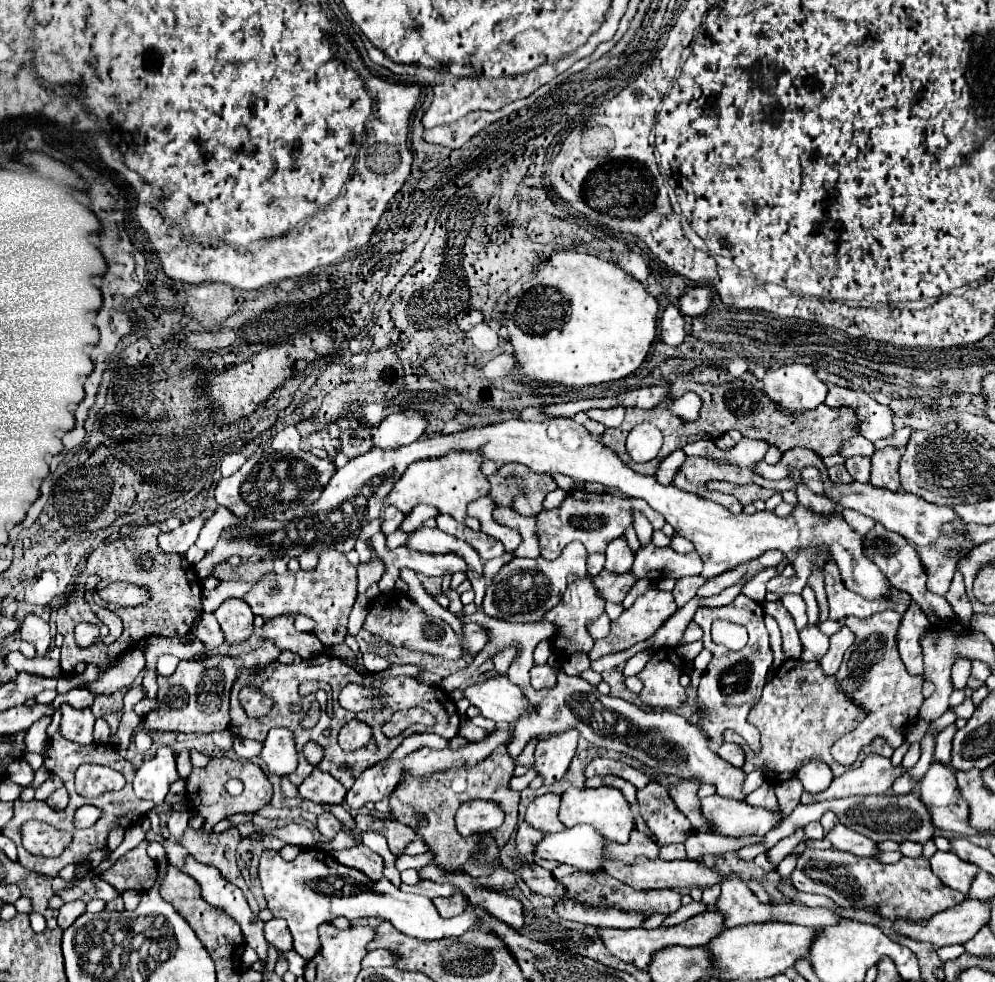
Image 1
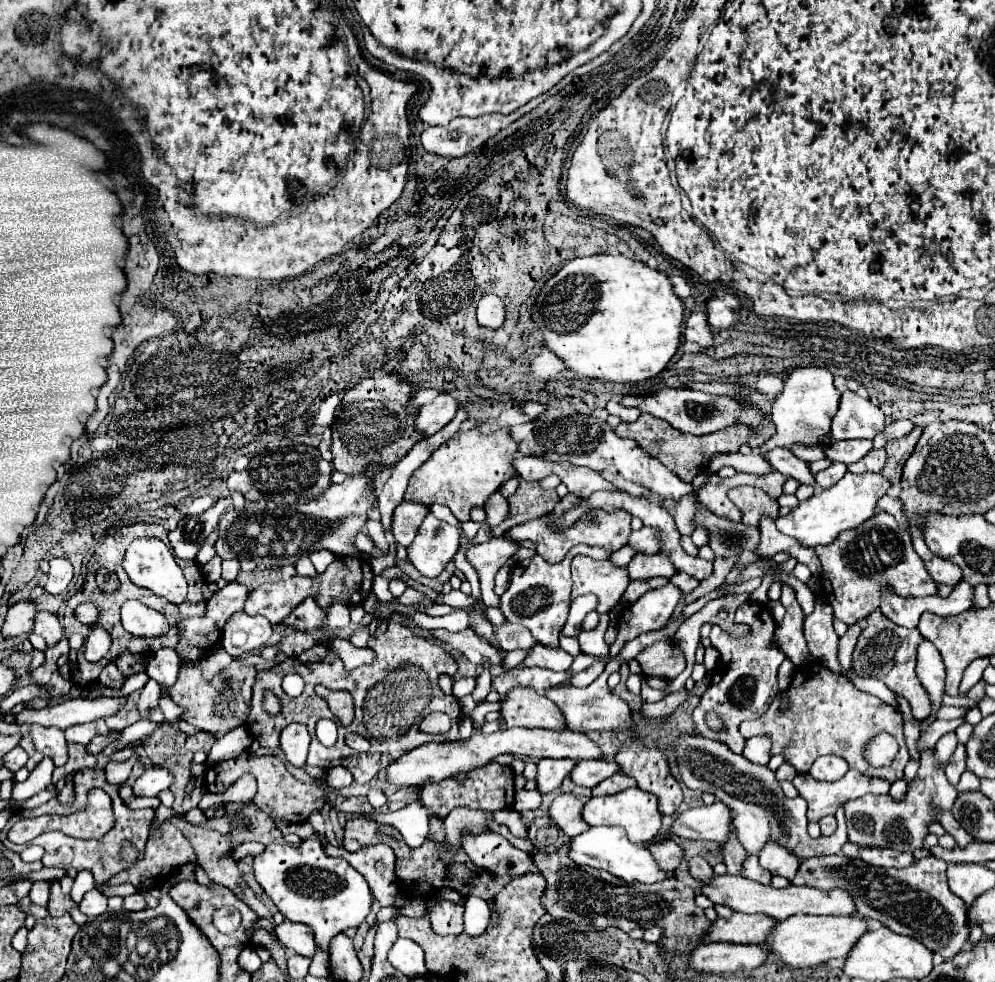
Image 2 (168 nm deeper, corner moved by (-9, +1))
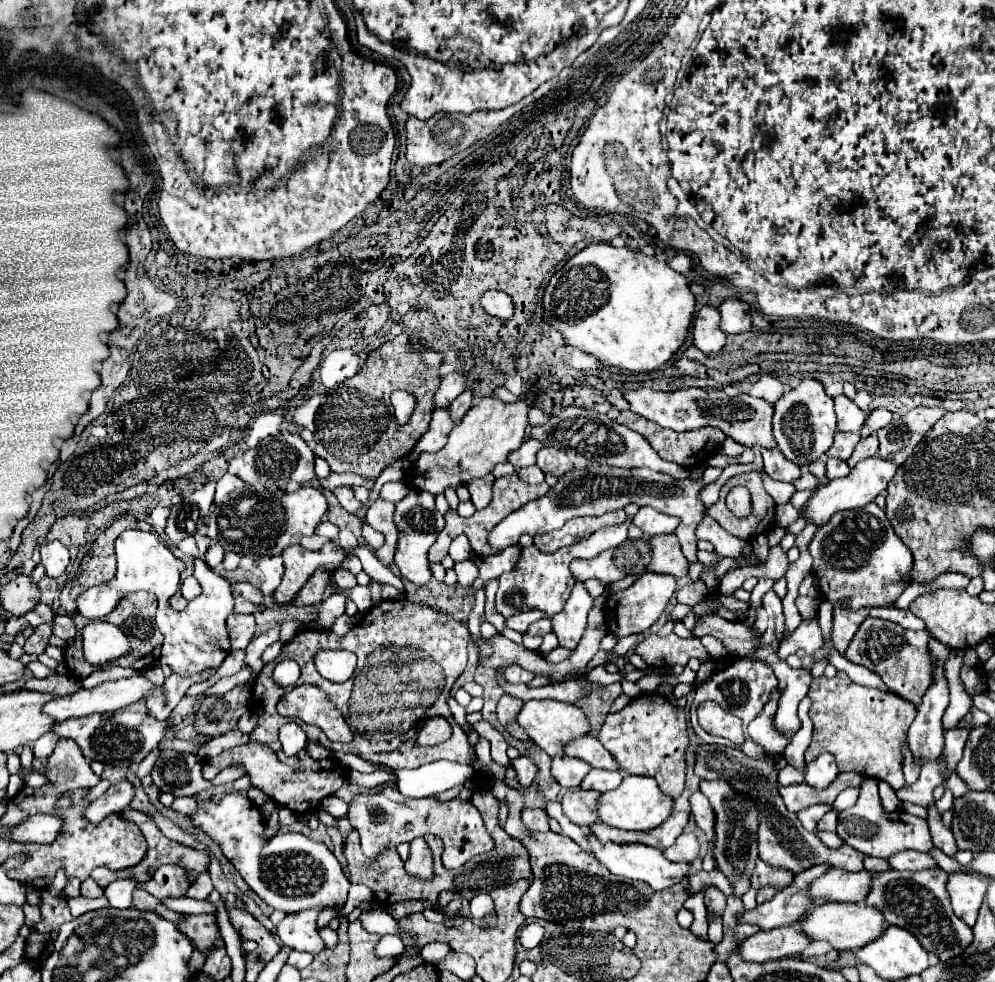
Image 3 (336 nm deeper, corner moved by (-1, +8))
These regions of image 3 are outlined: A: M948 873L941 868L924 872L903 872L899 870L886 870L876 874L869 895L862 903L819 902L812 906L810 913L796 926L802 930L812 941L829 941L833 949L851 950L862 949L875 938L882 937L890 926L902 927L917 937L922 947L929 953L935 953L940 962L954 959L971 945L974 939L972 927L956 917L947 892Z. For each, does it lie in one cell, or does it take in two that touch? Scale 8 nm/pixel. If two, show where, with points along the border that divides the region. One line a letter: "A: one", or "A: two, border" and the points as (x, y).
A: two, border (864, 902), (876, 907), (890, 925)

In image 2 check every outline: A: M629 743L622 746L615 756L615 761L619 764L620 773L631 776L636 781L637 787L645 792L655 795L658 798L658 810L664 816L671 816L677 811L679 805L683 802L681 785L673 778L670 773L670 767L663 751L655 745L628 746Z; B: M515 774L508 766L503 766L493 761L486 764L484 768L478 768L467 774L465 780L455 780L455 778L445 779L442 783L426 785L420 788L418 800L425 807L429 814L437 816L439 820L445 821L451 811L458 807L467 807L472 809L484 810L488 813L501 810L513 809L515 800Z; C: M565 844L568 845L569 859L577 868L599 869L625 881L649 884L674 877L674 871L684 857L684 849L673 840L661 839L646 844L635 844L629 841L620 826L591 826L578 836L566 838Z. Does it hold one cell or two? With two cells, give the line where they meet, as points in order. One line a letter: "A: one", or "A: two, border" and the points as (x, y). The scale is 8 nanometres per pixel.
A: one
B: one
C: two, border (645, 844), (650, 856), (661, 869), (673, 871)

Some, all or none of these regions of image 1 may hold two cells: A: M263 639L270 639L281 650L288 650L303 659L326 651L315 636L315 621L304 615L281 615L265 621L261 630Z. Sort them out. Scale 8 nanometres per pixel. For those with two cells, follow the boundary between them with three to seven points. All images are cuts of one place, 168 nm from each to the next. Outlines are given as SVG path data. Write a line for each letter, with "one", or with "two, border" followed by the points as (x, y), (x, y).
A: two, border (295, 616), (294, 626), (297, 630), (314, 634)

